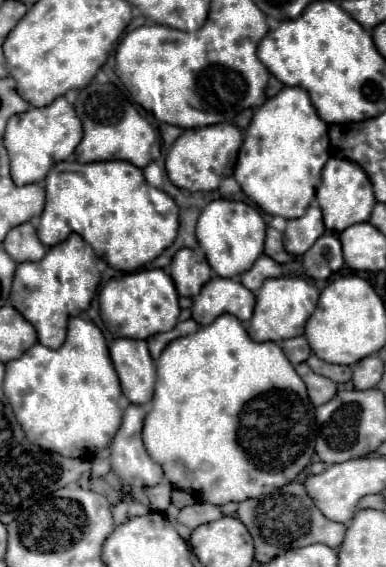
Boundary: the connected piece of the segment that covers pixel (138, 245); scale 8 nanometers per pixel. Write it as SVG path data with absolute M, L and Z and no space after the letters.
M123 160L91 162L91 164L59 162L47 174L45 190L47 190L47 202L37 226L39 240L45 246L57 246L71 232L77 232L93 246L95 254L101 260L105 260L109 266L121 272L135 272L141 266L155 260L167 246L173 244L177 236L177 226L179 226L177 204L163 190L149 186L143 178L143 172L129 162Z

